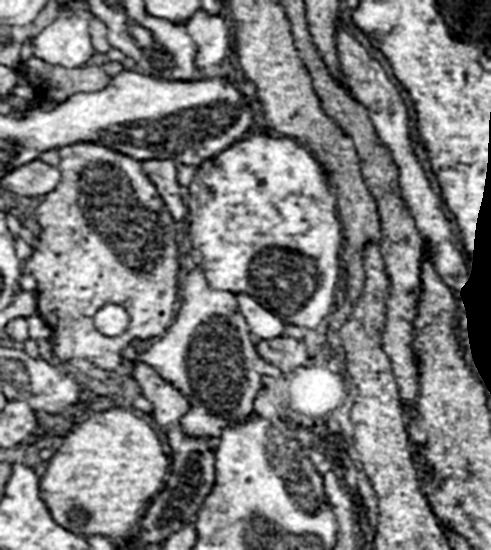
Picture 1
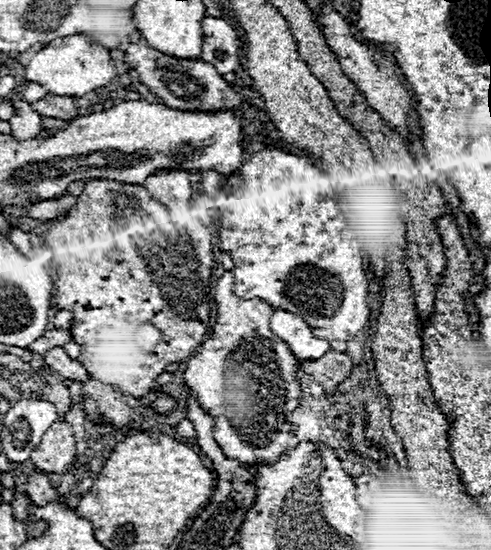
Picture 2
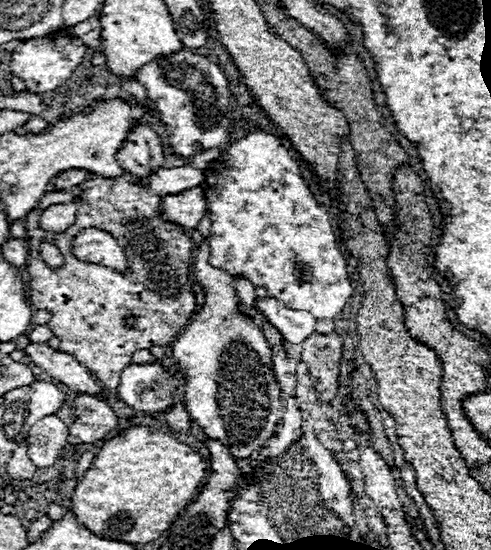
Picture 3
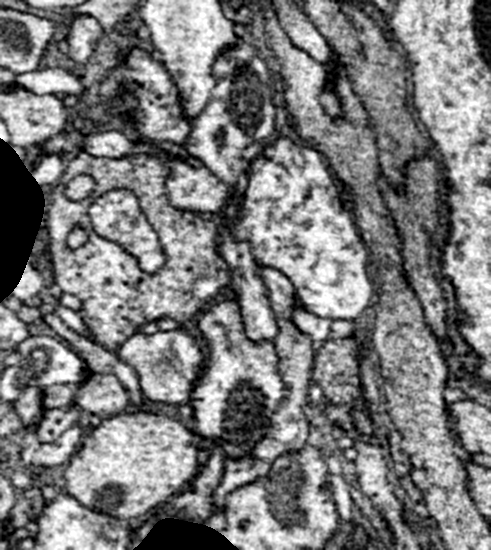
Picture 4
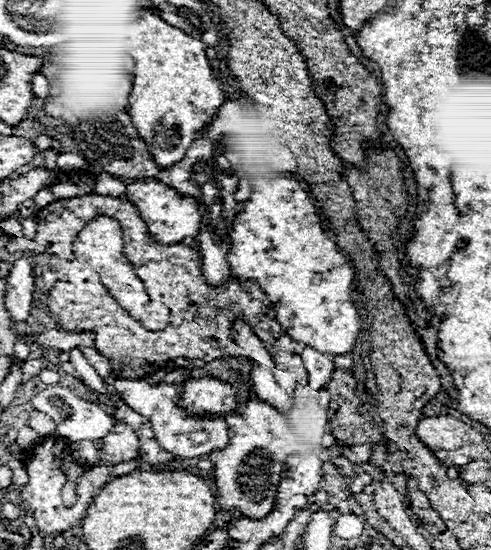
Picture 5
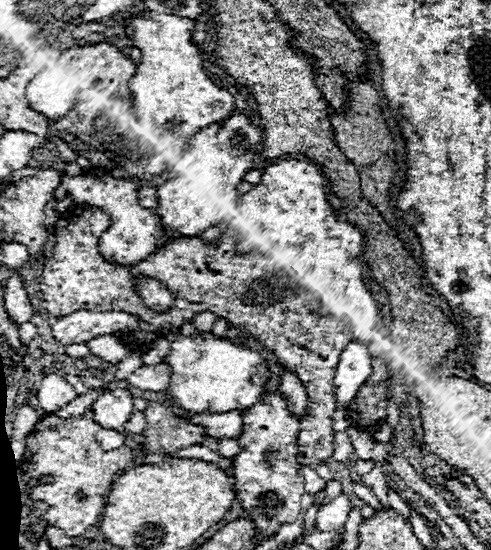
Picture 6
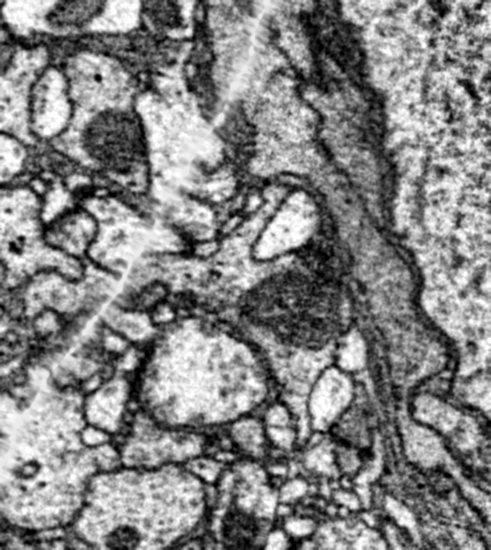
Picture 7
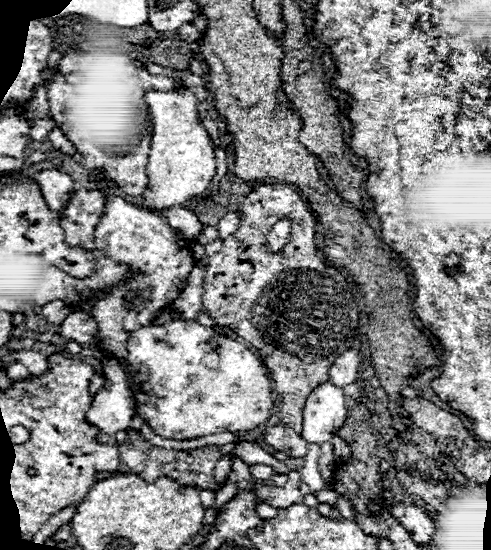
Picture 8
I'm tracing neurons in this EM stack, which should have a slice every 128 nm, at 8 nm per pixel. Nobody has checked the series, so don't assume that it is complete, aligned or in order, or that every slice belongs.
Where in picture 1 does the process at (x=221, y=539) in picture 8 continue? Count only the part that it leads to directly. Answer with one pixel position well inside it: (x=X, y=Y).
(x=209, y=353)

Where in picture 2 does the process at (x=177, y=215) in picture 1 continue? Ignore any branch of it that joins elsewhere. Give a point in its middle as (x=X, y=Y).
(x=174, y=188)

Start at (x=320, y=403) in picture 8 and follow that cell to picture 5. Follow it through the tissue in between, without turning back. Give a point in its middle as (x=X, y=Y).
(x=320, y=366)

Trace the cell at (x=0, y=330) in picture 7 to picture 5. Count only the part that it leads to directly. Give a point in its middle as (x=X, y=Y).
(x=19, y=291)

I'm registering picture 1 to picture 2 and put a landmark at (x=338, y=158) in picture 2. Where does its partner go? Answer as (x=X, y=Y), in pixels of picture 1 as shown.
(x=322, y=147)

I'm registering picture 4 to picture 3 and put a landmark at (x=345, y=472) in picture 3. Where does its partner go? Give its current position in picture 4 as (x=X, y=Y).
(x=340, y=470)

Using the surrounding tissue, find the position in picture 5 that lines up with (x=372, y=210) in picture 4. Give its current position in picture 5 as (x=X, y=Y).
(x=356, y=234)

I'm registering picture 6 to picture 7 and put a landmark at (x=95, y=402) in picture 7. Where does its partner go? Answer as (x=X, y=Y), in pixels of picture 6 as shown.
(x=113, y=403)

